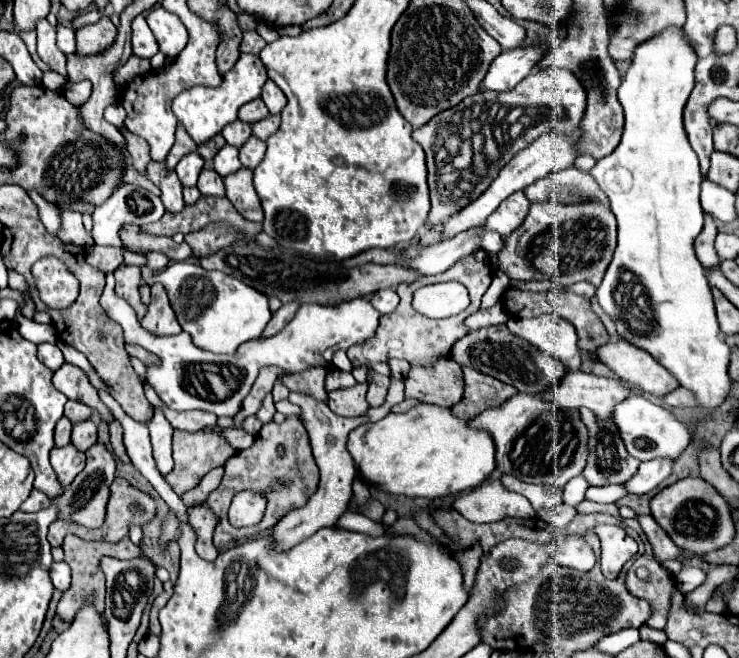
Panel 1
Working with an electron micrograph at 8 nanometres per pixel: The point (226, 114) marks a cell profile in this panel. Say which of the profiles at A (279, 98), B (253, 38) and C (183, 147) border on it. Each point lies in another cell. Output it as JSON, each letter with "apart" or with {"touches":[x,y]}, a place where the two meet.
{"A":{"touches":[262,87]},"B":{"touches":[249,53]},"C":{"touches":[188,134]}}

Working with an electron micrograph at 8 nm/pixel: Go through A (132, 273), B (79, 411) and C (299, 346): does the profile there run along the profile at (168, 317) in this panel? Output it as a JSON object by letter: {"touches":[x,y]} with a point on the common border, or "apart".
{"A":{"touches":[145,313]},"B":"apart","C":{"touches":[155,333]}}

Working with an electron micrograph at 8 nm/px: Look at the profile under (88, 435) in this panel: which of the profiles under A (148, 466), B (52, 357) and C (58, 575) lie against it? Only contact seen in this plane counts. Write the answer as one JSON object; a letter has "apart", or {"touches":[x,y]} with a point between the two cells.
{"A":"apart","B":"apart","C":"apart"}

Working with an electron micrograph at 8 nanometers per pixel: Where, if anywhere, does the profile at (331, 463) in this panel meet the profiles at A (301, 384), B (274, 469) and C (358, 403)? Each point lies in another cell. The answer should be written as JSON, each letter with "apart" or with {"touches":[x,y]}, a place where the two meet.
{"A":{"touches":[308,395]},"B":{"touches":[317,481]},"C":{"touches":[344,416]}}

